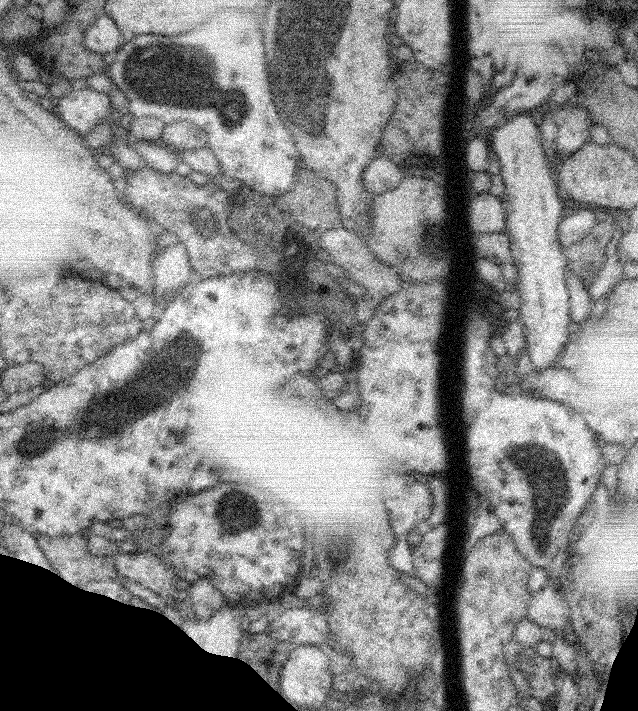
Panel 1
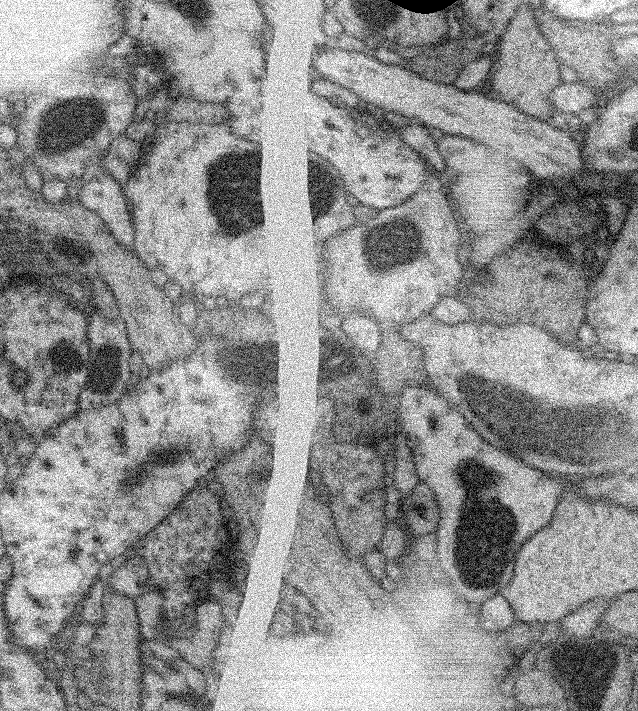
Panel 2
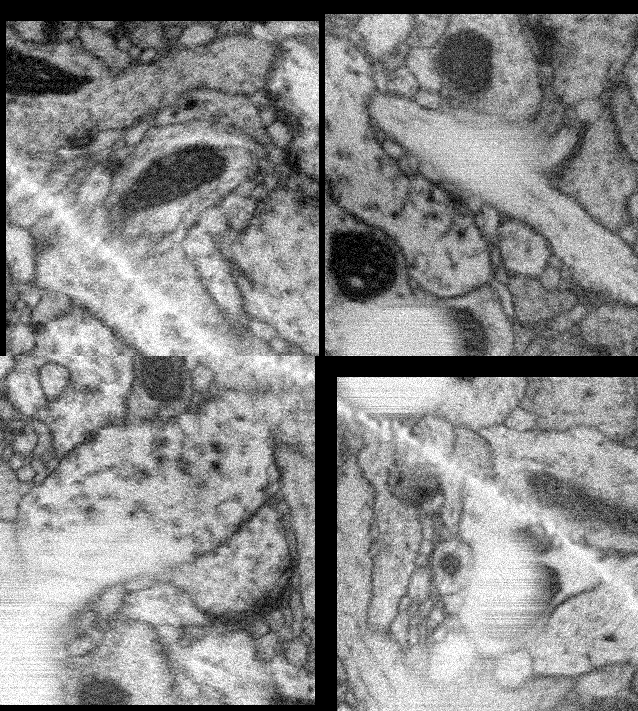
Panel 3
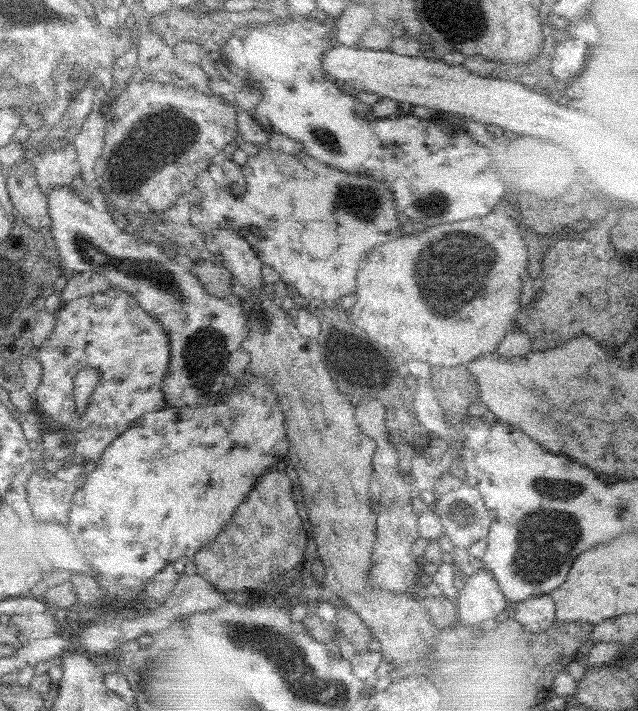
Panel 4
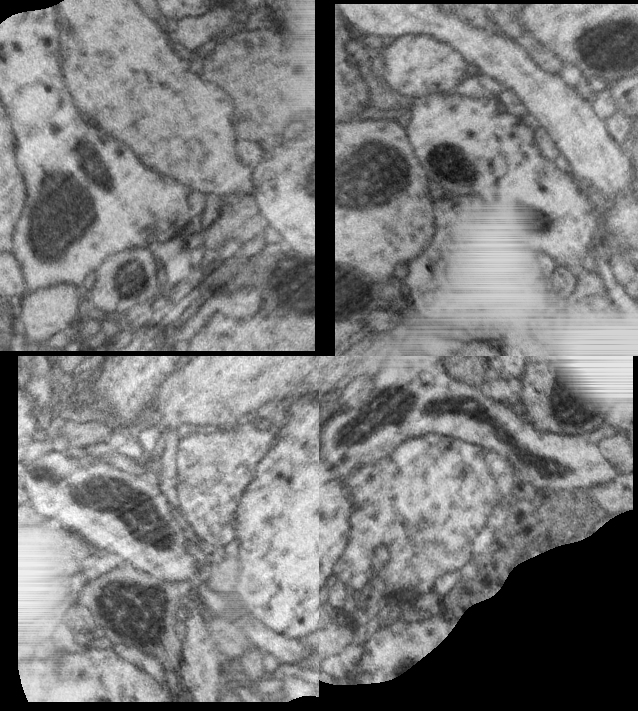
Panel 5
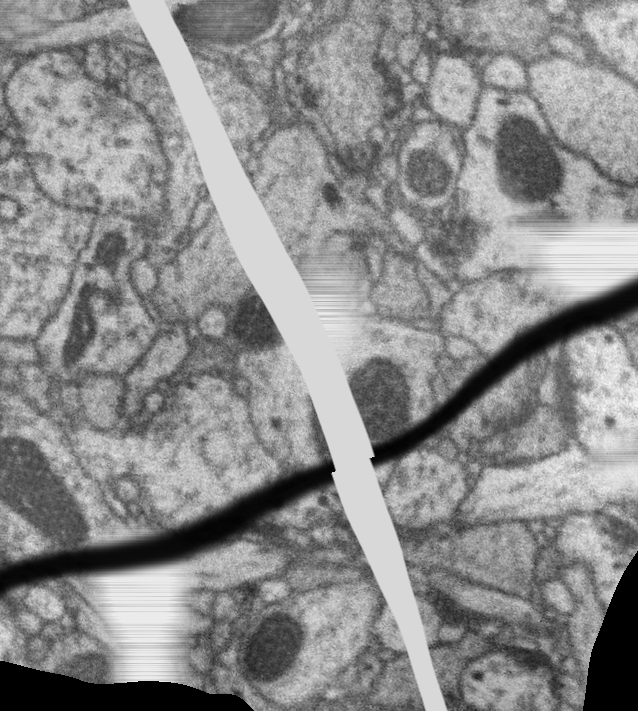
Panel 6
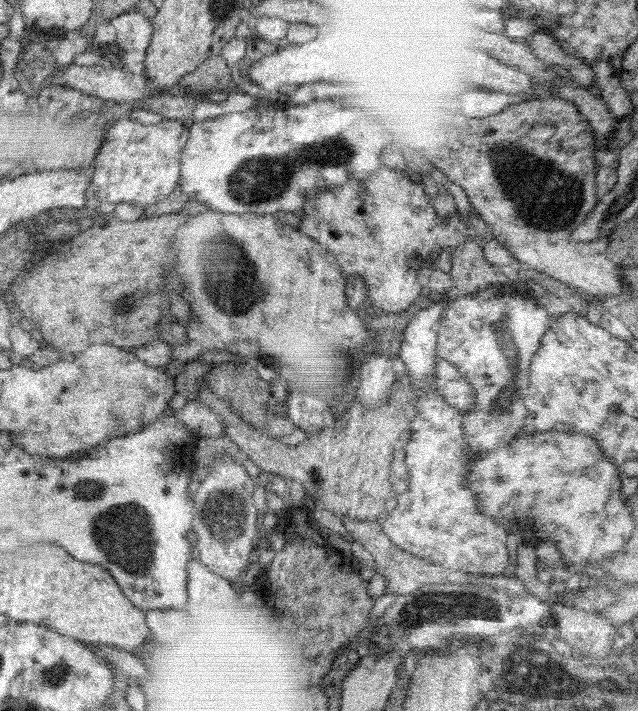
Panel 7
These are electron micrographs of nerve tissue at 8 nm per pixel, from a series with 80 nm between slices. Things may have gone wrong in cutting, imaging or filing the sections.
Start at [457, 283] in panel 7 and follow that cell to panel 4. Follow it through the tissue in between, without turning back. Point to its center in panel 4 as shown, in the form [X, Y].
[215, 279]

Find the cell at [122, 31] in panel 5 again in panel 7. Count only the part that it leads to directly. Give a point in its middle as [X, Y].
[48, 413]

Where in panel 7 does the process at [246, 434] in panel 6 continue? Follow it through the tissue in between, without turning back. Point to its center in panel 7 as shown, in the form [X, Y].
[378, 235]

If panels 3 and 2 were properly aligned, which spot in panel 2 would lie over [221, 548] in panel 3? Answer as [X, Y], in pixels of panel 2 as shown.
[161, 525]

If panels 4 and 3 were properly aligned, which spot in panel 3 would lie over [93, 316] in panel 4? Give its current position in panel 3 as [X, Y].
[66, 343]

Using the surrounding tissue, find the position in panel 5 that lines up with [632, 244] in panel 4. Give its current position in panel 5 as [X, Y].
[292, 20]

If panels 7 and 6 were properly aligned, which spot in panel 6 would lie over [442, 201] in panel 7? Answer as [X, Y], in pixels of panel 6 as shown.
[130, 486]

